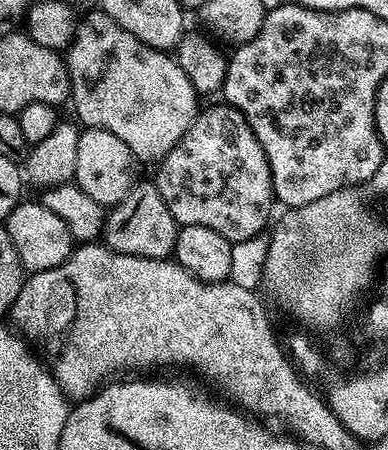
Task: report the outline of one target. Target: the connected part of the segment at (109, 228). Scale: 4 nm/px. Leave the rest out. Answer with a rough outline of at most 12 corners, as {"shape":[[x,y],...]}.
{"shape":[[155,182],[107,212],[111,251],[167,259],[176,218]]}

